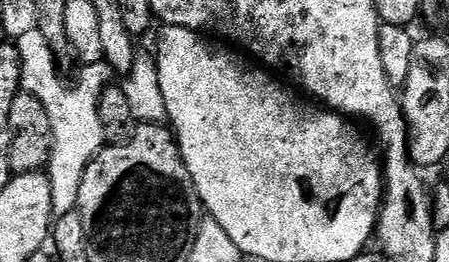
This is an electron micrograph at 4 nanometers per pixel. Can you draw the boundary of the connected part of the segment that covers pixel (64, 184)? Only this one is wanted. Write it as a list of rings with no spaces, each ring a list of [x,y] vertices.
[[[39,30],[28,32],[17,39],[21,52],[22,89],[28,94],[37,96],[41,104],[45,104],[45,112],[49,112],[49,120],[53,124],[53,140],[55,146],[51,150],[51,160],[45,173],[51,179],[53,192],[52,215],[72,213],[78,207],[81,180],[85,176],[85,168],[95,155],[103,149],[103,129],[101,116],[97,112],[87,114],[87,97],[98,100],[103,89],[112,81],[113,71],[106,62],[98,62],[89,67],[91,82],[87,78],[79,78],[75,86],[66,86],[60,67],[57,65],[55,53],[45,44],[45,36]]]

